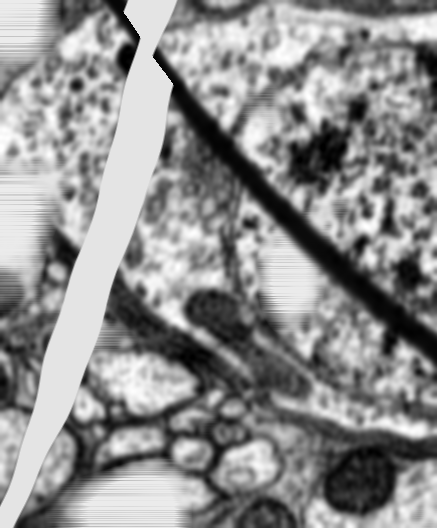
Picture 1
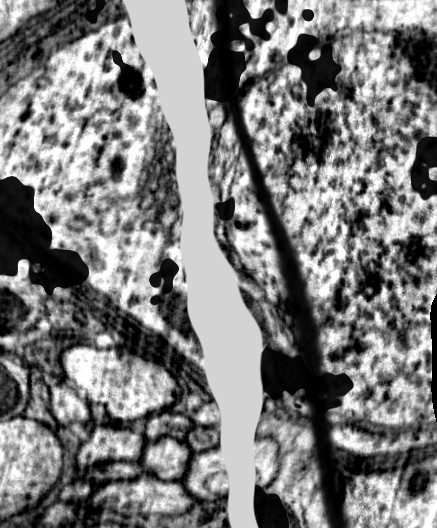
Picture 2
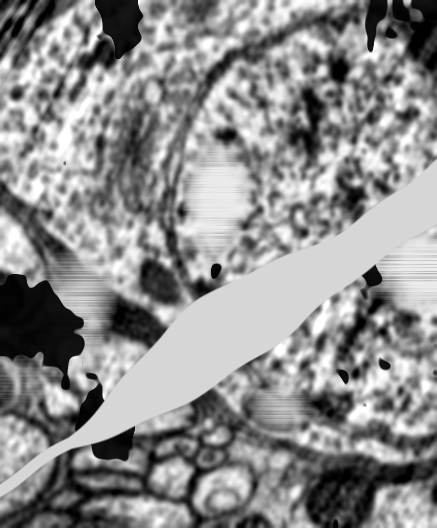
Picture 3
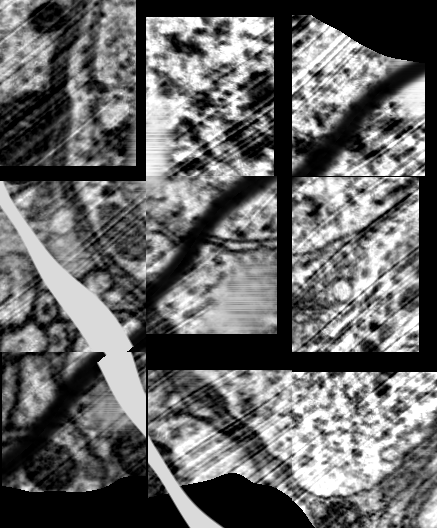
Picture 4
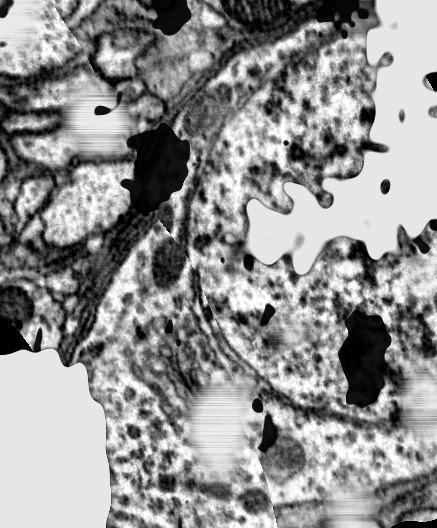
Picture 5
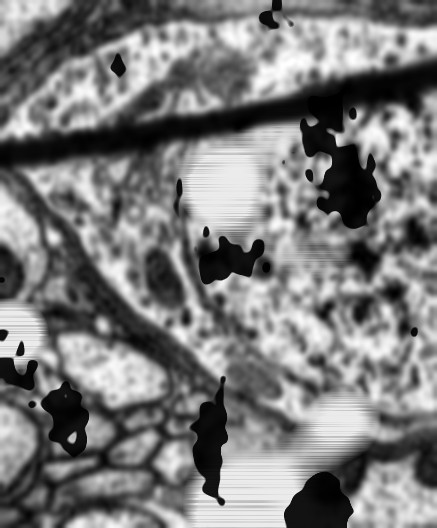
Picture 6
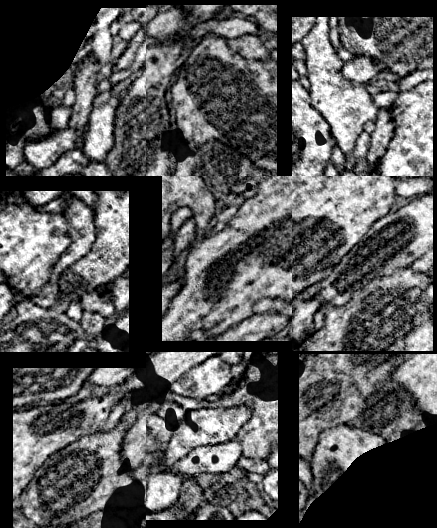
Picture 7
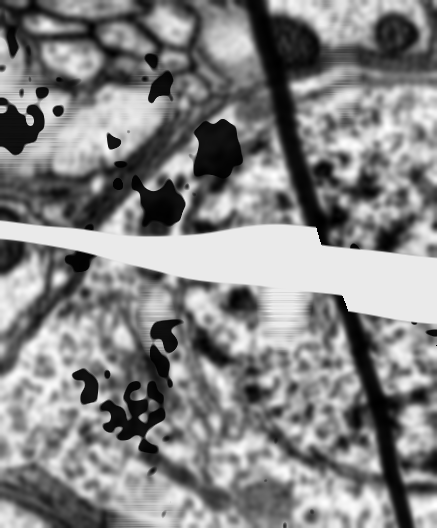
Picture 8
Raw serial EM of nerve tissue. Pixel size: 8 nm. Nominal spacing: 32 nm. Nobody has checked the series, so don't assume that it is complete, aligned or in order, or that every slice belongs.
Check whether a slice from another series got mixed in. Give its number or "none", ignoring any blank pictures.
7

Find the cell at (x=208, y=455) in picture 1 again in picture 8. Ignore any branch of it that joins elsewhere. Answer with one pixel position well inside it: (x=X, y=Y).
(x=119, y=33)

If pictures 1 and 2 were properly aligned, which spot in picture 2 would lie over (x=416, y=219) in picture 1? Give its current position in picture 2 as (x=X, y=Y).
(x=413, y=198)

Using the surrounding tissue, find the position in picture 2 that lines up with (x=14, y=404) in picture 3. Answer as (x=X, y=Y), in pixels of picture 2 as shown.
(x=20, y=408)

